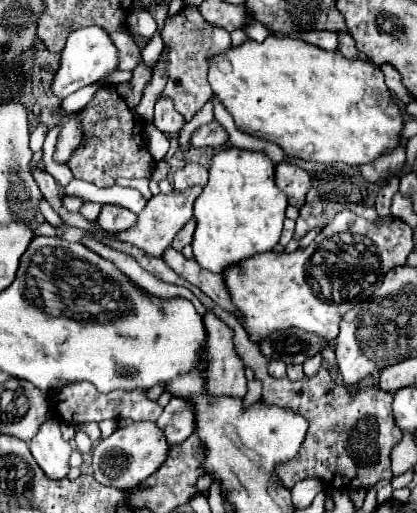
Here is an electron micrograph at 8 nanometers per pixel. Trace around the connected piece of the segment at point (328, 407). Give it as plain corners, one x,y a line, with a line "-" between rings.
45,221
37,227
37,234
59,237
69,242
80,242
83,237
91,237
91,239
97,239
97,241
101,241
101,243
117,249
117,251
123,251
123,253
133,251
131,253
131,255
135,255
133,259
145,271
153,273
155,277
163,279
167,283
187,287
209,311
213,311
233,331
233,345
235,345
239,357
245,361
245,365
249,365
253,369
255,379
259,379
263,383
261,403
291,409
291,411
303,415
309,423
299,453
293,459
275,465
275,475
279,477
283,487
293,489
295,483
299,483
303,479
309,479
309,477
317,477
325,485
331,485
335,489
369,489
371,485
375,485
381,479
391,479
391,449
401,441
401,429
393,423
393,417
391,417
391,403
393,403
391,393
377,391
377,387
361,387
359,391
351,393
347,389
347,385
337,383
331,377
331,373
325,365
321,365
317,375
313,375
313,377
305,375
299,381
291,381
287,377
275,379
267,373
265,355
259,351
259,347
255,343
251,343
251,339
249,339
247,331
241,327
241,323
237,323
237,319
233,319
231,313
221,311
219,307
215,307
215,303
209,301
209,297
205,297
205,293
197,291
197,287
189,285
189,281
185,281
179,275
175,275
173,271
169,271
169,267
165,267
165,261
161,257
149,259
149,257
141,255
141,251
137,251
135,247
129,247
129,243
99,239
93,233
87,233
83,229
71,227
65,223
61,227
51,227

